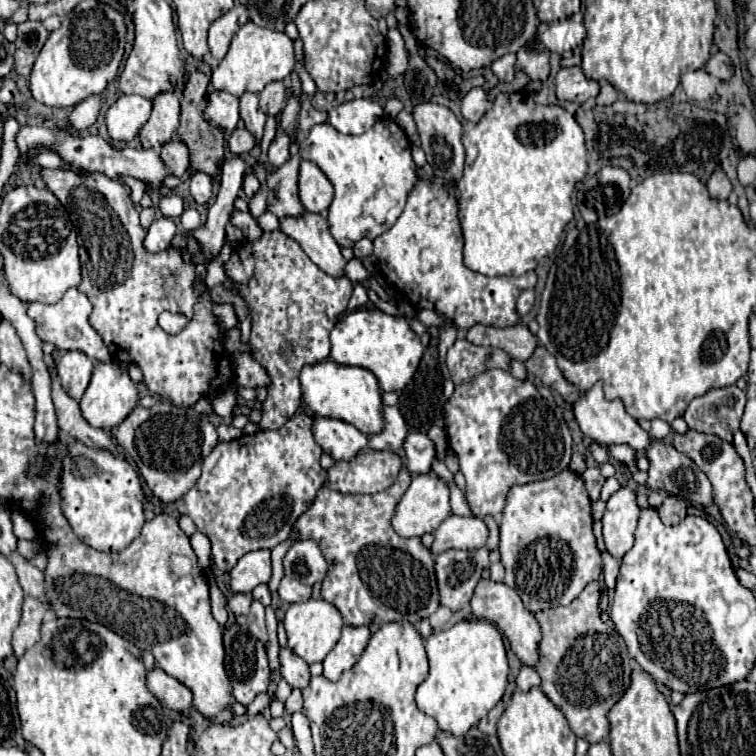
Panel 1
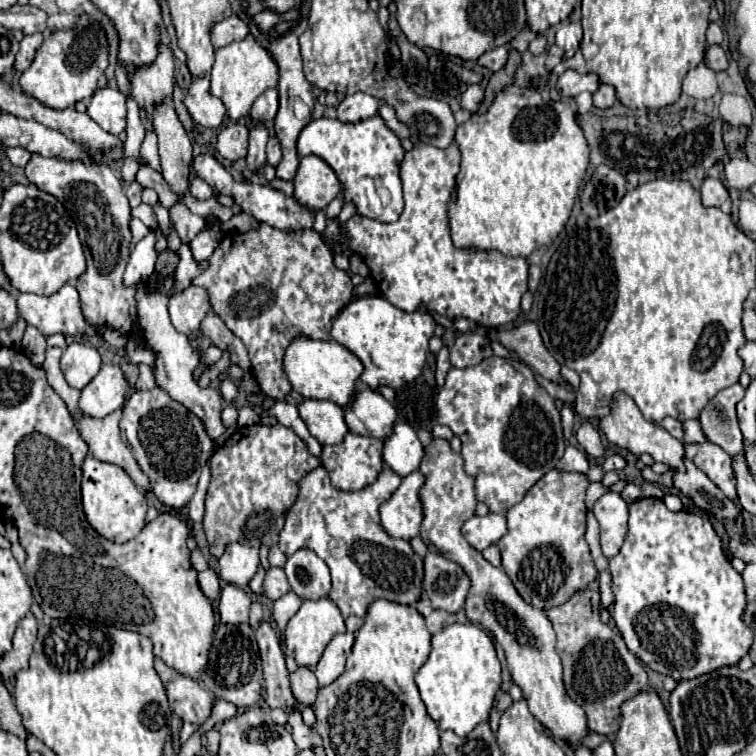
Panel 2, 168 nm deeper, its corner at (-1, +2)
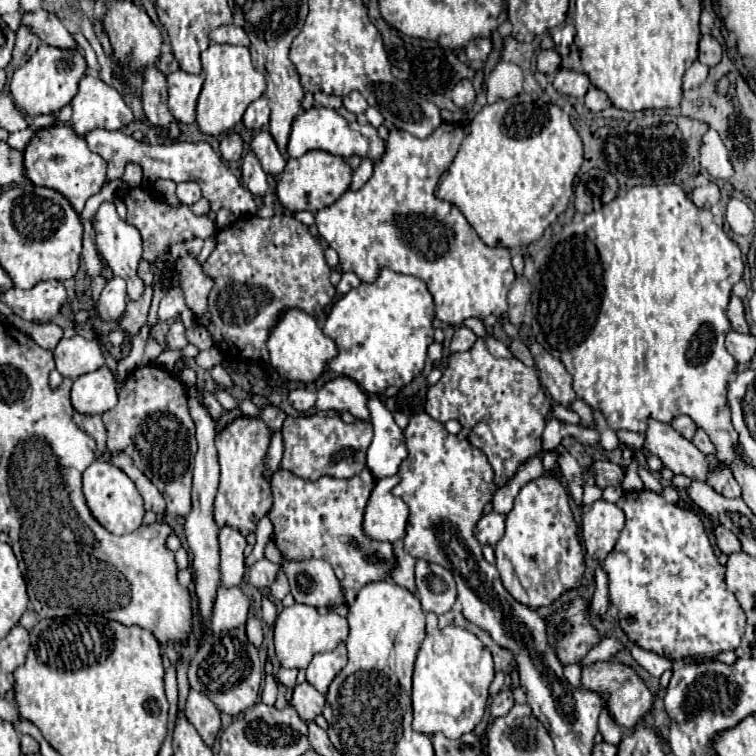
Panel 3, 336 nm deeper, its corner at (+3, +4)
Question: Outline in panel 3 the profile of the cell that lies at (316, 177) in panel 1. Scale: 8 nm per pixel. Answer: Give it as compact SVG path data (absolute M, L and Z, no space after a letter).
M308 151L298 159L288 159L286 169L282 171L276 183L276 197L284 209L296 211L310 211L316 213L328 205L334 205L352 183L352 167L344 157L336 157L328 151Z

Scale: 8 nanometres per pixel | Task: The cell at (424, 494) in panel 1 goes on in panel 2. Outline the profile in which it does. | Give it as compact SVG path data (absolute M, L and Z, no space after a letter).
M420 471L410 473L402 479L402 485L392 493L390 501L380 507L380 523L388 535L410 541L420 533L420 523L424 519L420 503L422 485L424 475L420 475Z

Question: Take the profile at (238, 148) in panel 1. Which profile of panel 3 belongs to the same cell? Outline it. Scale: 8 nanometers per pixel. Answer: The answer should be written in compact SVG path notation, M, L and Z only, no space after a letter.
M228 133L222 141L220 141L220 153L224 157L224 161L232 163L232 161L240 161L242 159L242 139L236 133Z

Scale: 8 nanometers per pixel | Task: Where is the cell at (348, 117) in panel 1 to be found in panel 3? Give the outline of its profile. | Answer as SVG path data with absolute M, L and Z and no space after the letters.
M352 91L350 95L344 97L344 107L346 107L350 113L360 115L360 113L364 113L364 111L368 109L368 103L366 103L366 99L364 99L358 91Z

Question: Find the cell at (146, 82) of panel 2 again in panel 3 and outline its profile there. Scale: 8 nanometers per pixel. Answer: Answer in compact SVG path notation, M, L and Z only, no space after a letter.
M110 1L102 25L110 37L110 43L114 47L114 55L122 67L136 71L136 69L144 69L146 65L154 65L154 61L160 55L162 37L144 9L136 7L132 1Z

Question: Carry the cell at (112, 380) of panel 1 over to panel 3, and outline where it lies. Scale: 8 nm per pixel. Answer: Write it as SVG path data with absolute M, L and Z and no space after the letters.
M104 365L92 373L76 377L70 399L72 407L84 415L100 415L112 409L118 401L112 371Z

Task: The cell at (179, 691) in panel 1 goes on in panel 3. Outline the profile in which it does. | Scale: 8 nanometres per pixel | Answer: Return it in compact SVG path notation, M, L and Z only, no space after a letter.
M190 689L188 701L186 701L186 719L194 725L194 729L202 737L202 741L208 747L212 747L214 739L222 727L218 707L206 695Z

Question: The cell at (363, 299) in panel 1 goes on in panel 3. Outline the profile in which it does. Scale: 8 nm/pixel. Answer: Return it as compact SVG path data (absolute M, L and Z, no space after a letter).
M342 273L342 279L340 279L340 283L336 285L336 291L340 293L340 295L344 295L344 293L348 293L350 289L356 289L360 285L360 279L354 275L354 273Z

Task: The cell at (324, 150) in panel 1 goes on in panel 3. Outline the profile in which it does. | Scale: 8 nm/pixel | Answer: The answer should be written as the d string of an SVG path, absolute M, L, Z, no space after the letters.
M312 107L308 111L302 111L302 115L294 117L286 153L288 153L288 157L300 157L310 149L322 149L322 151L330 151L330 153L342 155L342 157L350 157L356 153L360 157L378 159L384 153L384 141L378 137L376 129L368 123L366 125L362 125L358 121L350 123L336 109Z

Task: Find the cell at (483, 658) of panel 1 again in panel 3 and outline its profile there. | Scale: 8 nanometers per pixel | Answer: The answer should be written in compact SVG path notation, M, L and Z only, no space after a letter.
M448 625L438 635L426 635L414 665L412 729L424 735L444 733L448 739L460 739L484 717L488 701L488 685L494 679L494 663L490 649L480 639L456 625Z

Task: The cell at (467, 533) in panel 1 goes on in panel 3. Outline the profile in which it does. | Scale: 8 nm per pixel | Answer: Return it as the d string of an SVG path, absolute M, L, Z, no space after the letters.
M492 511L488 515L484 515L478 525L476 525L476 539L480 541L480 545L496 545L502 535L504 535L504 515Z

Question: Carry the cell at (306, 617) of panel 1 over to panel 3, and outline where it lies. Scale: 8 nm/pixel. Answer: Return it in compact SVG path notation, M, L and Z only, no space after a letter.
M294 603L292 607L284 607L274 625L274 645L276 645L276 659L282 667L288 669L306 669L310 659L316 653L332 651L348 637L348 621L338 613L324 613L320 615L316 607Z

